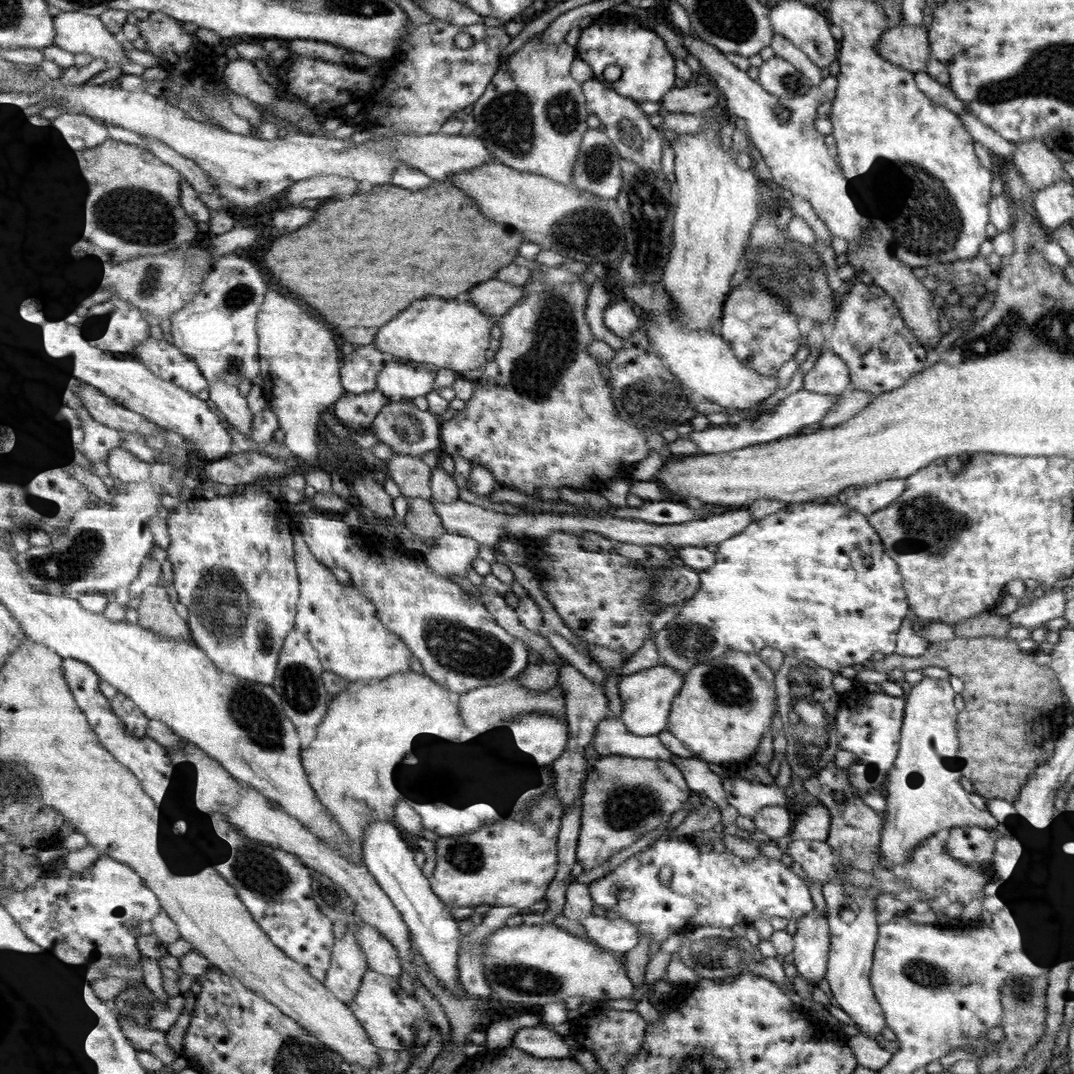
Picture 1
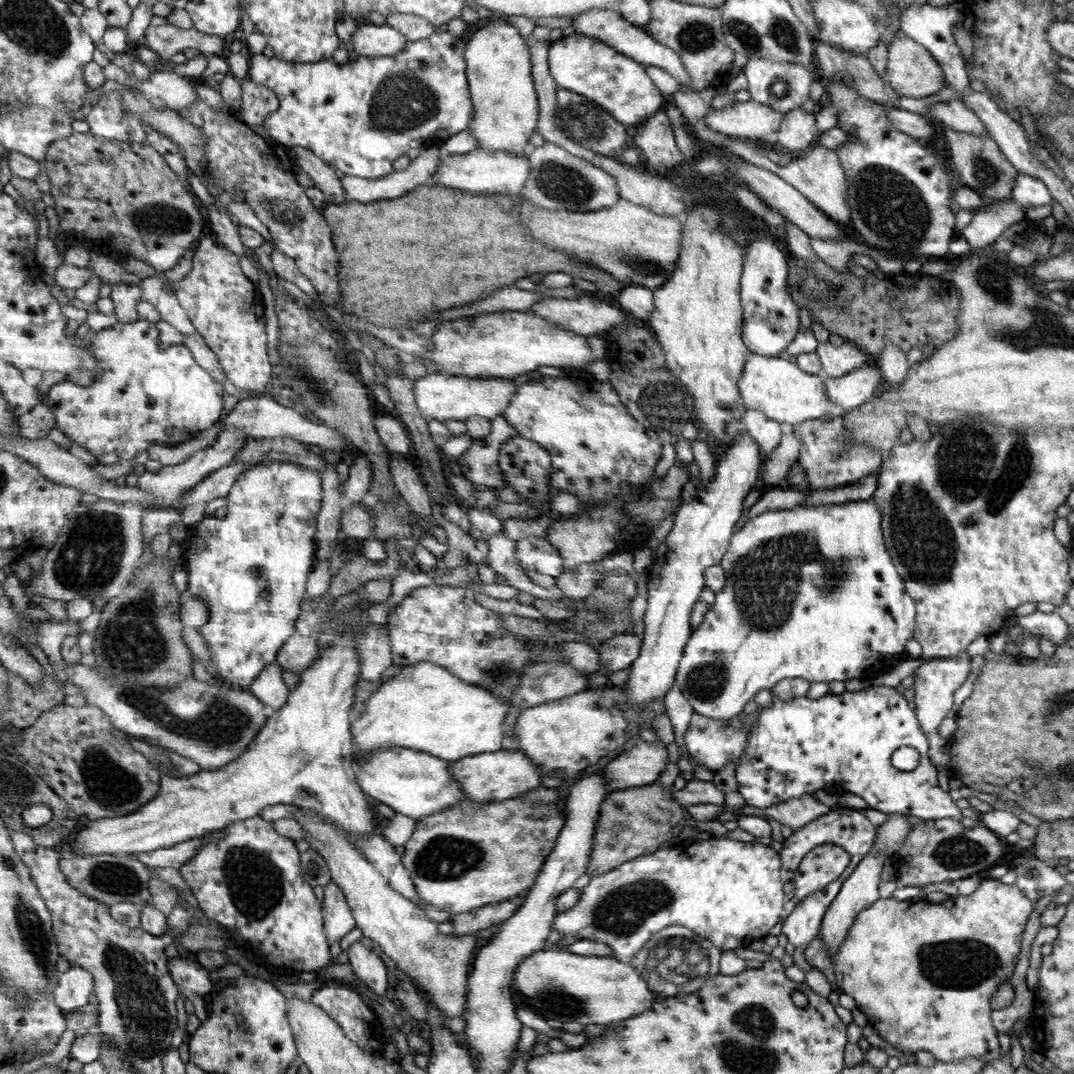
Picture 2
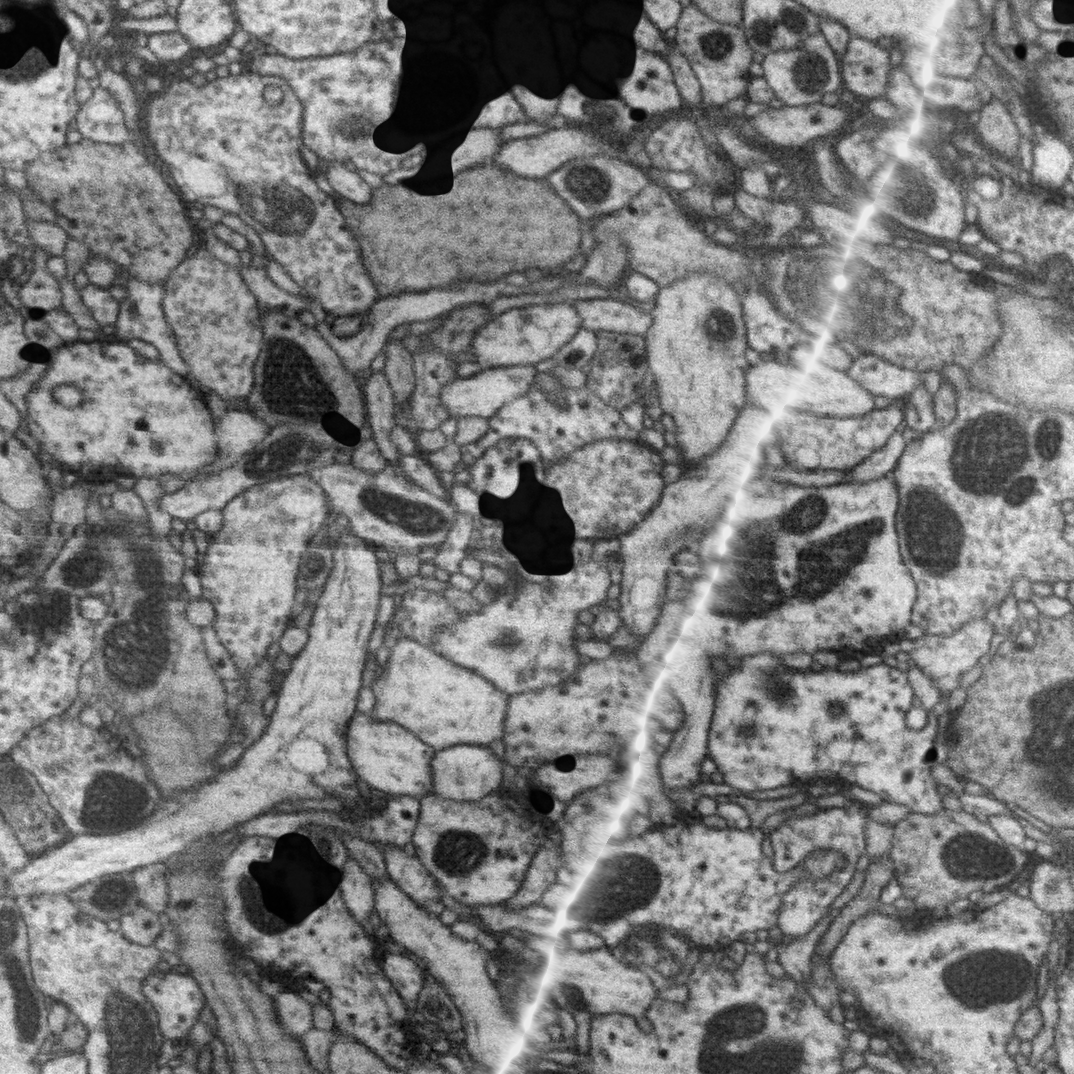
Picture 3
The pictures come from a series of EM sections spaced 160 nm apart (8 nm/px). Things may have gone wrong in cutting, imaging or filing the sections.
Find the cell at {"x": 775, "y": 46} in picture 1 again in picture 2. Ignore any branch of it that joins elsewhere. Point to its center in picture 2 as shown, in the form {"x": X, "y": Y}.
{"x": 797, "y": 127}

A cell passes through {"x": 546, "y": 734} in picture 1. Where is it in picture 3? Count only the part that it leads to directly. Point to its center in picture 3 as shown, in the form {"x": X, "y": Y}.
{"x": 470, "y": 772}

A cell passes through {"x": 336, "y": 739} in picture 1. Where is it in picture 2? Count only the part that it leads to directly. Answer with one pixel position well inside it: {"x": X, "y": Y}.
{"x": 425, "y": 709}

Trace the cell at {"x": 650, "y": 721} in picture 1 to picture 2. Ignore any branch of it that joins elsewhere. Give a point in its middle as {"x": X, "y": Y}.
{"x": 642, "y": 767}

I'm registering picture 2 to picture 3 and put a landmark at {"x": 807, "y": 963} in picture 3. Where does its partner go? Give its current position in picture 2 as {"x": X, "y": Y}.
{"x": 812, "y": 956}

